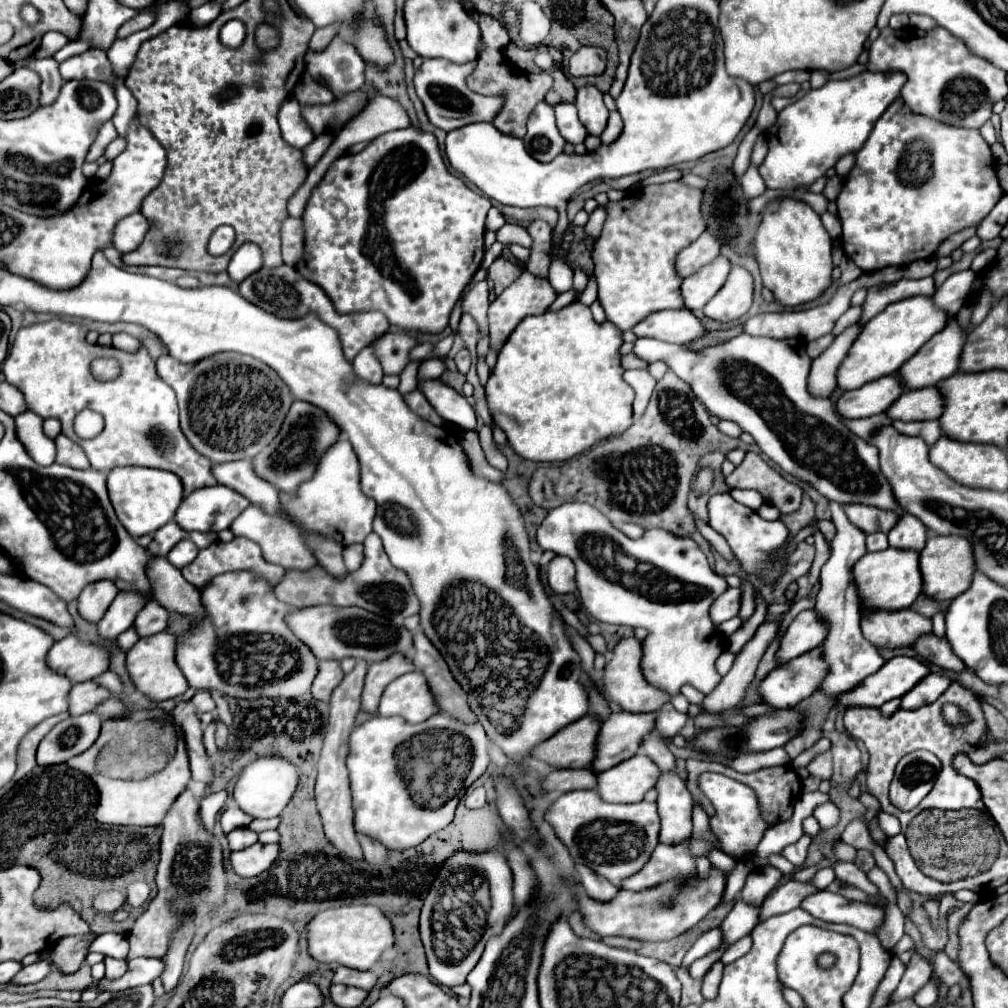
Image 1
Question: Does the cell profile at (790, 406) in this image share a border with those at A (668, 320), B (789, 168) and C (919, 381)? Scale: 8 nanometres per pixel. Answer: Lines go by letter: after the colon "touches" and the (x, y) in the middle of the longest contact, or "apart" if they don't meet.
A: touches (659, 340)
B: apart
C: apart

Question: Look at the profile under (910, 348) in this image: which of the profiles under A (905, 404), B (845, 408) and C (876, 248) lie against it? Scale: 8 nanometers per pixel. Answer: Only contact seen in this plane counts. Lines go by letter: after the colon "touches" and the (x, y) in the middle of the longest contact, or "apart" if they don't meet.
A: apart
B: touches (870, 381)
C: apart

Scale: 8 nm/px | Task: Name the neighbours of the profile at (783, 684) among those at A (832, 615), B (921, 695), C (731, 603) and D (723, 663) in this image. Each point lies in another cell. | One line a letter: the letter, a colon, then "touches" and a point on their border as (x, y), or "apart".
A: touches (826, 667)
B: apart
C: apart
D: apart

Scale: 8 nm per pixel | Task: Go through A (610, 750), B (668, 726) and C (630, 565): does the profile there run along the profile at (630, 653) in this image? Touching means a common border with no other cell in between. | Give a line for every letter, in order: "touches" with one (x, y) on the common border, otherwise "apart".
A: touches (637, 713)
B: touches (662, 705)
C: touches (646, 678)

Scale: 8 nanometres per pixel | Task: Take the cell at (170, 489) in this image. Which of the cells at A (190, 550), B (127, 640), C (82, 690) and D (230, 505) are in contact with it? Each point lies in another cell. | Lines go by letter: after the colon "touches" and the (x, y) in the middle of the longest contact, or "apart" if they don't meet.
A: apart
B: apart
C: apart
D: touches (176, 508)

